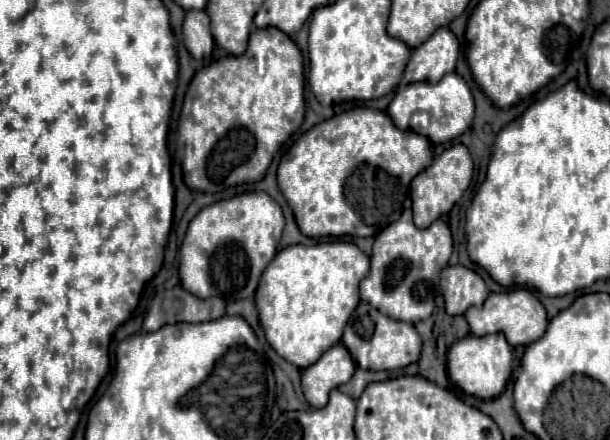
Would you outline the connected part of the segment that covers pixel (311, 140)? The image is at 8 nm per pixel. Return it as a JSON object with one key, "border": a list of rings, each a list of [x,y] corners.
{"border":[[[354,108],[330,120],[316,124],[302,134],[296,144],[284,154],[278,166],[278,186],[294,212],[298,228],[310,238],[320,236],[374,236],[402,210],[410,208],[408,188],[416,174],[432,164],[432,144],[416,132],[402,132],[394,126],[388,114],[374,108]]]}

